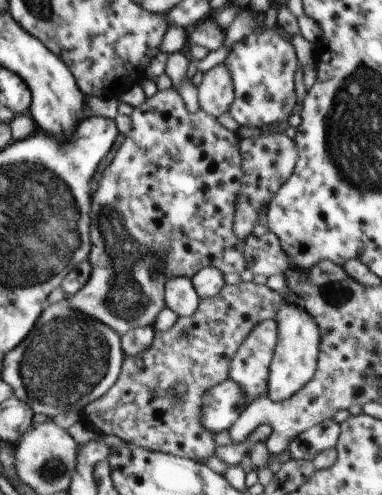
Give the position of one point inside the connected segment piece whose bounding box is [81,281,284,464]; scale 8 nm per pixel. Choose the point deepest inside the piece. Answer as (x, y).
(158, 405)

